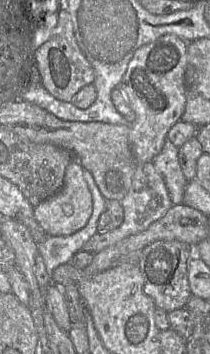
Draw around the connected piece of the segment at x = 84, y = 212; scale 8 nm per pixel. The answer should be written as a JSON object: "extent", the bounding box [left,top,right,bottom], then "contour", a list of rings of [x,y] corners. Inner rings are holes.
{"extent":[34,160,93,236],"contour":[[[72,160],[65,171],[64,184],[53,196],[34,207],[34,218],[49,236],[68,236],[82,229],[88,222],[93,201],[88,185],[83,176],[83,167],[77,160]]]}

